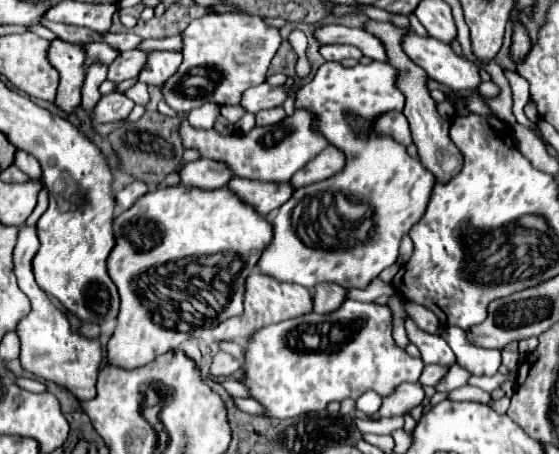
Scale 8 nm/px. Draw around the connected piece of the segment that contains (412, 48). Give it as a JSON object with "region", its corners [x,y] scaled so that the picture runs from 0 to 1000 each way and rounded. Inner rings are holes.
{"region":[[[732,73],[721,86],[721,112],[764,156],[764,165],[803,192],[814,205],[853,200],[860,187],[857,148],[832,126],[821,126],[807,112],[803,99],[775,81],[750,81]]]}

